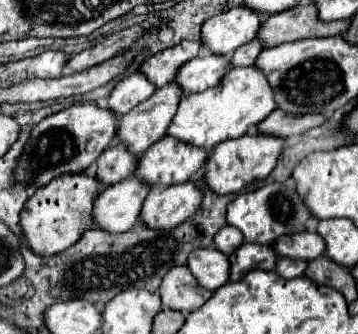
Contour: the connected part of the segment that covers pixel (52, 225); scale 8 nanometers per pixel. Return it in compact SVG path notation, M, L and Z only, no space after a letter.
M67 176L67 180L51 180L43 192L35 192L21 210L21 228L29 250L37 256L55 256L67 250L81 232L91 224L91 200L99 194L103 184L89 176Z

